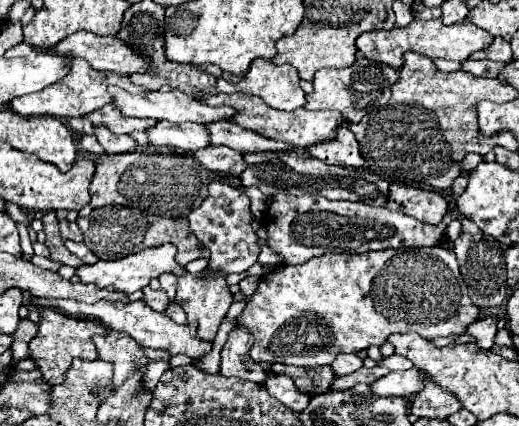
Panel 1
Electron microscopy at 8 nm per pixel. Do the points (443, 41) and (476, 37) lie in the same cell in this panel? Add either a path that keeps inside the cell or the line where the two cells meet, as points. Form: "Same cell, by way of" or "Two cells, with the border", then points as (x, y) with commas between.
Same cell, by way of (459, 35)

